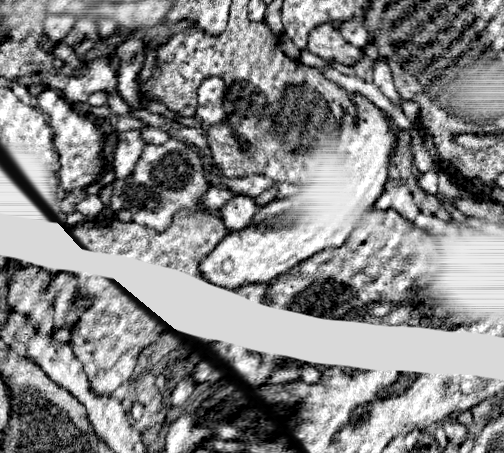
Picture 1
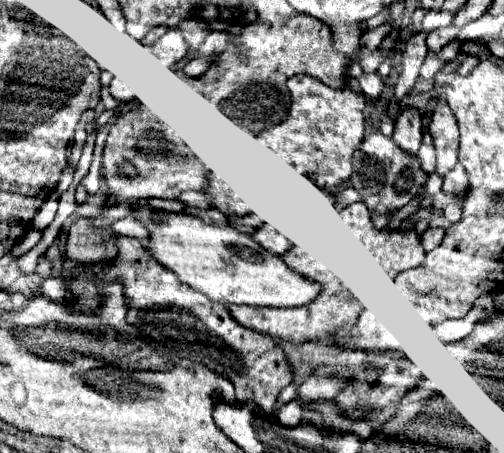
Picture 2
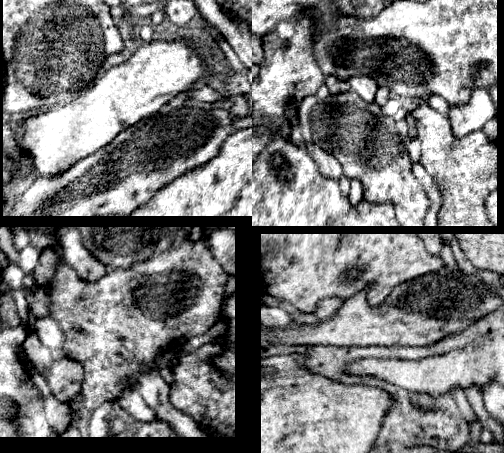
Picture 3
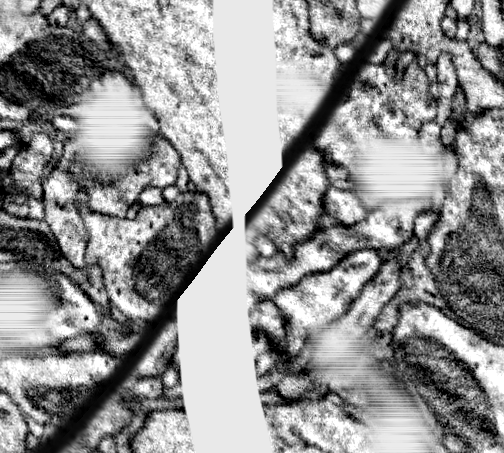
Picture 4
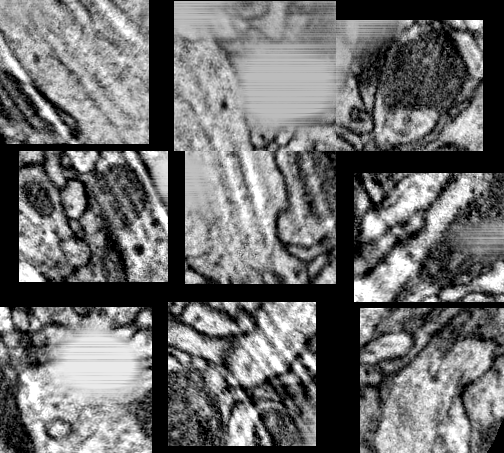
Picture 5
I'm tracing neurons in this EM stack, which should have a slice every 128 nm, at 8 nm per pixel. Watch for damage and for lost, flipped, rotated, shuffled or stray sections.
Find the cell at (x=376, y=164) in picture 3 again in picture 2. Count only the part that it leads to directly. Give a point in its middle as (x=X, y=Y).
(x=172, y=142)

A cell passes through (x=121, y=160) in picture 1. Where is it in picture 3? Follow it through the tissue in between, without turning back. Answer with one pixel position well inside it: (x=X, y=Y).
(x=48, y=329)

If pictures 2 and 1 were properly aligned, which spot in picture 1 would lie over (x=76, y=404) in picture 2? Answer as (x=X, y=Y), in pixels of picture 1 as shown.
(x=404, y=410)

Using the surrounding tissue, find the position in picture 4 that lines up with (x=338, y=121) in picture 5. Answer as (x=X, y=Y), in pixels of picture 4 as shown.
(x=89, y=253)

